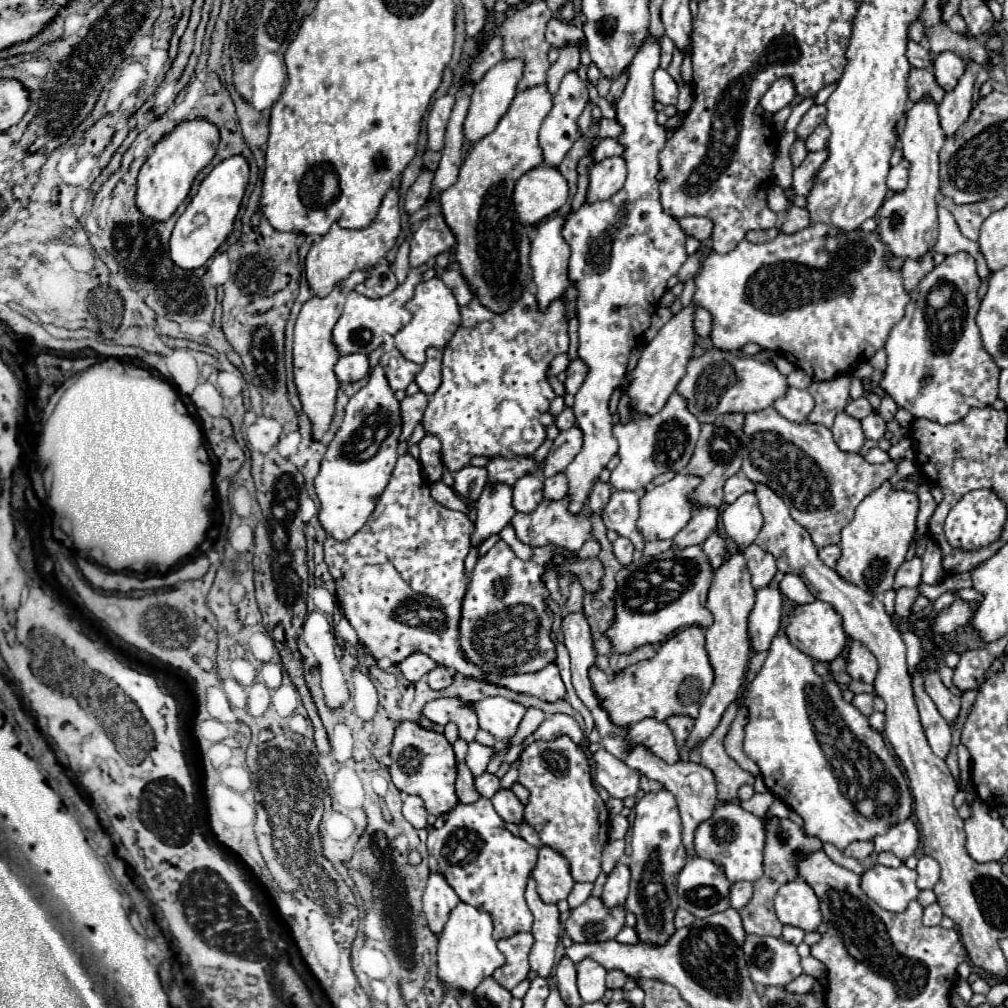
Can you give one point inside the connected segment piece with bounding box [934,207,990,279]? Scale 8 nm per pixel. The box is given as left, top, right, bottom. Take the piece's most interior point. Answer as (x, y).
(950, 241)

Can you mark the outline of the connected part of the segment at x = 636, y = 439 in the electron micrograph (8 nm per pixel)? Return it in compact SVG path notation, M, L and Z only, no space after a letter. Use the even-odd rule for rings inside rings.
M672 393L664 409L654 415L640 415L626 425L614 425L614 437L620 445L620 463L612 469L610 485L618 491L640 491L664 471L684 471L684 467L694 455L698 435L700 421L688 411L688 401L680 393Z

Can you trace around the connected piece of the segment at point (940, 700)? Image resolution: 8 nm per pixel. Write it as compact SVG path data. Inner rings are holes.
M928 673L928 681L926 681L926 689L928 689L928 695L932 697L932 701L936 703L940 715L948 721L948 723L954 723L960 715L960 697L952 695L944 683L940 681L940 675L938 673Z

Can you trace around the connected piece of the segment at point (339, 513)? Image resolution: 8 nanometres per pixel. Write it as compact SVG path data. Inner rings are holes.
M378 365L372 369L368 383L356 395L350 397L342 427L328 445L328 451L320 465L320 473L316 475L314 481L320 499L318 519L322 527L328 531L328 535L332 535L334 539L338 541L350 539L356 531L360 531L360 527L376 509L378 499L384 493L398 461L400 433L402 433L400 401L394 397L394 391L390 389L384 371ZM378 433L382 433L382 439L378 441L376 453L372 457L362 459L362 453L376 443Z

